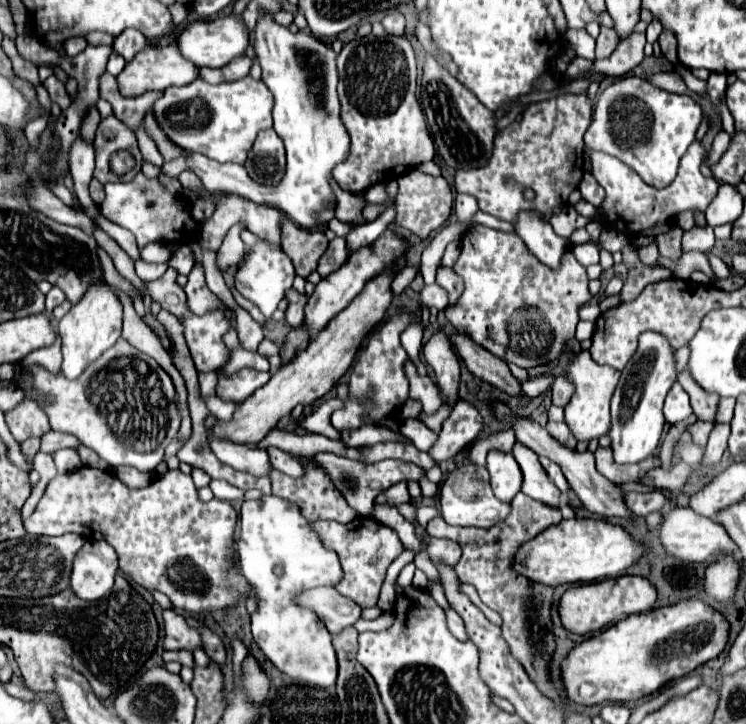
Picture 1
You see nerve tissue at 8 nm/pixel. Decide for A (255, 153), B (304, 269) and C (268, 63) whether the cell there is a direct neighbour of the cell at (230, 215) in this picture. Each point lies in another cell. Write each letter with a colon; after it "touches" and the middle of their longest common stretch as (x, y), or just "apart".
A: apart
B: touches (280, 229)
C: touches (253, 200)

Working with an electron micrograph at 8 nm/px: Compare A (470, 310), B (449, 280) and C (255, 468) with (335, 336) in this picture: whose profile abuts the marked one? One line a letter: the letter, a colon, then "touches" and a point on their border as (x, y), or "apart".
A: apart
B: apart
C: touches (232, 443)

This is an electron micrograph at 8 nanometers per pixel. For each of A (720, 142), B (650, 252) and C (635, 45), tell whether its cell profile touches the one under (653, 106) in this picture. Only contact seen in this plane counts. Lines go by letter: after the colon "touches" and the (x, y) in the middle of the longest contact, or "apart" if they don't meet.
A: apart
B: apart
C: touches (618, 77)

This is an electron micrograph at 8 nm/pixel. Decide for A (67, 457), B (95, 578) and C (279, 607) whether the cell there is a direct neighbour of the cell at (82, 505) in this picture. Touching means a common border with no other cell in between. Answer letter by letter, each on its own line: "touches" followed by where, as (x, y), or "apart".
A: touches (71, 471)
B: touches (111, 546)
C: touches (246, 582)

